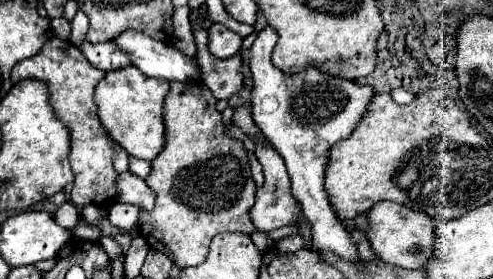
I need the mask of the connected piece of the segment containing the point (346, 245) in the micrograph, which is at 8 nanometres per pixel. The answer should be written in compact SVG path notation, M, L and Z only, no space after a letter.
M265 27L255 43L251 45L251 75L253 75L253 91L251 91L251 115L257 127L263 131L265 139L281 153L285 159L289 177L291 177L291 193L301 203L303 215L311 223L313 243L317 249L333 251L343 259L359 259L357 245L351 243L349 231L341 225L335 213L329 207L329 199L323 187L325 165L329 157L329 149L351 135L355 125L361 121L367 105L373 99L373 89L357 85L347 79L333 77L329 73L319 71L317 67L305 67L295 75L287 75L273 67L271 51L277 43L277 34L271 27Z

